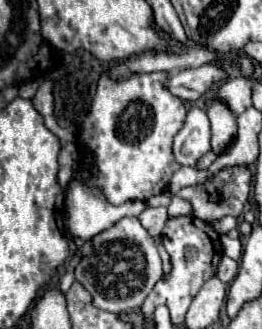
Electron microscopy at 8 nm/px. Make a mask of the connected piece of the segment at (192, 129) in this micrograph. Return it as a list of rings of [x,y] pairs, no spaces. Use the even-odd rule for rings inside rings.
[[[191,107],[185,119],[183,129],[175,135],[175,143],[173,143],[173,153],[175,159],[181,165],[197,165],[197,161],[211,151],[209,145],[211,139],[211,129],[209,129],[209,117],[201,107]]]

